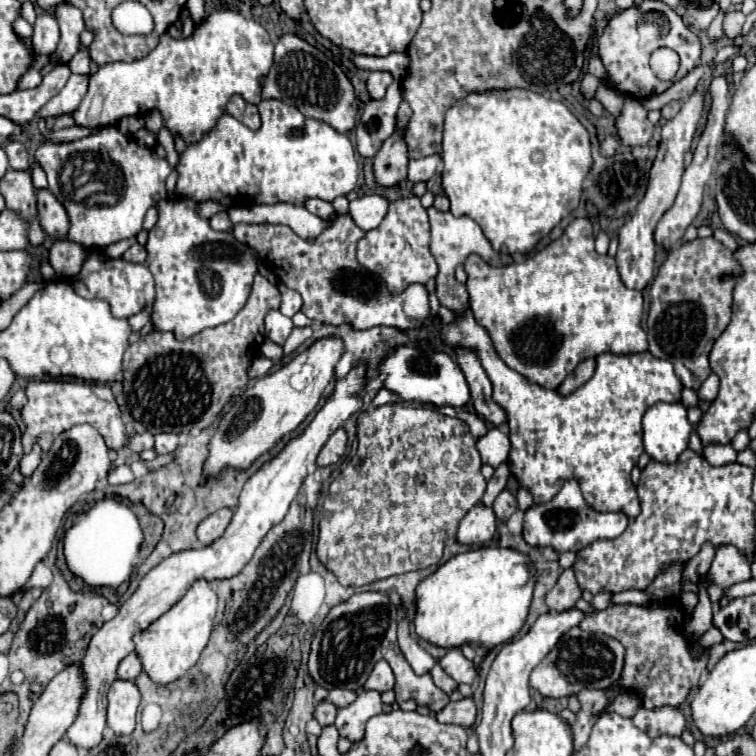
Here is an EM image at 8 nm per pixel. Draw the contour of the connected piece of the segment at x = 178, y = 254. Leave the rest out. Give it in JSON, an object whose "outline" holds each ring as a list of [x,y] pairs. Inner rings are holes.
{"outline":[[[162,199],[158,201],[160,217],[158,223],[150,229],[146,251],[148,257],[144,265],[150,269],[156,279],[156,301],[152,307],[150,321],[156,331],[172,331],[178,341],[184,341],[196,333],[200,333],[206,327],[216,327],[222,323],[232,321],[232,317],[244,307],[252,279],[258,271],[256,257],[252,249],[240,241],[232,233],[218,233],[210,227],[208,219],[202,219],[196,215],[196,201],[192,199]]]}

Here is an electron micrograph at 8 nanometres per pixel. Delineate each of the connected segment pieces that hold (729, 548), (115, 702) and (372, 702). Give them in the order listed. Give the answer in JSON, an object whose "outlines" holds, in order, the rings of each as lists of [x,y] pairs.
{"outlines":[[[[720,545],[716,549],[716,557],[712,561],[710,573],[708,573],[708,595],[712,603],[718,603],[724,595],[724,589],[750,579],[750,561],[748,557],[736,549],[734,545]]],[[[116,679],[108,691],[108,727],[116,735],[130,735],[136,725],[140,691],[134,681]]],[[[362,691],[352,705],[338,711],[334,725],[342,737],[346,737],[354,743],[354,741],[360,741],[364,737],[364,725],[368,723],[370,717],[374,717],[378,713],[382,713],[380,693]]]]}

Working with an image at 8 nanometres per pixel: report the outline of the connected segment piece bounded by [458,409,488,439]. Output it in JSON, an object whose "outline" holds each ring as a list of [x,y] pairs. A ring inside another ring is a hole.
{"outline":[[[458,409],[458,417],[462,417],[470,425],[470,431],[472,431],[474,439],[478,439],[480,435],[484,435],[484,431],[488,430],[484,419],[476,414],[466,413],[464,409]]]}

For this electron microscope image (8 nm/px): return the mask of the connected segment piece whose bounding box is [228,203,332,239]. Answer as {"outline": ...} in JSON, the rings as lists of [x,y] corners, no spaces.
{"outline":[[[274,203],[274,205],[252,205],[252,207],[232,207],[228,209],[232,225],[236,223],[282,223],[294,229],[304,239],[318,237],[332,221],[322,219],[314,213],[308,213],[300,205],[292,203]]]}

